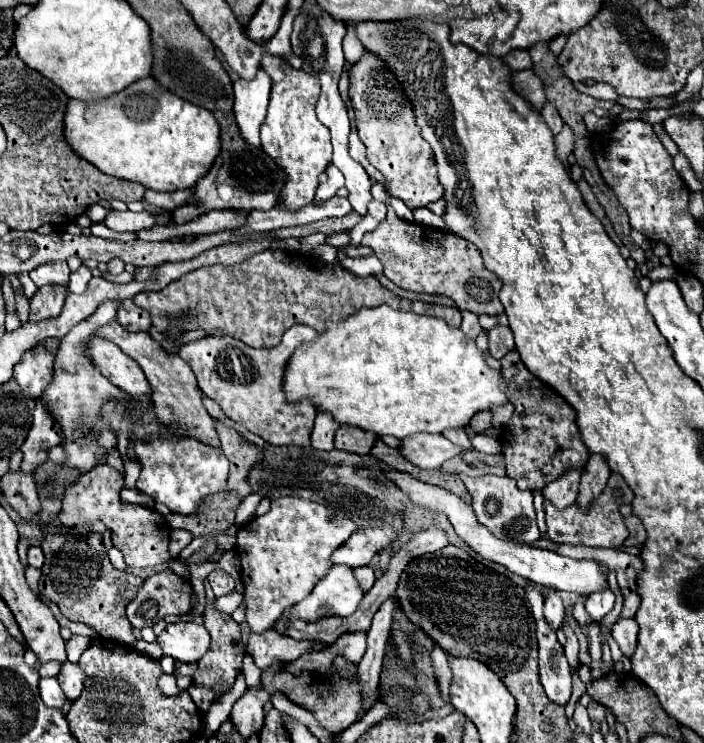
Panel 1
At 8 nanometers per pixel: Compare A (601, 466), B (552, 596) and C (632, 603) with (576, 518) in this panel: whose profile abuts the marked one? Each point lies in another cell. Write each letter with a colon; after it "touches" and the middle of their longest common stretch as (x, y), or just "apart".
A: touches (591, 502)
B: apart
C: touches (582, 544)

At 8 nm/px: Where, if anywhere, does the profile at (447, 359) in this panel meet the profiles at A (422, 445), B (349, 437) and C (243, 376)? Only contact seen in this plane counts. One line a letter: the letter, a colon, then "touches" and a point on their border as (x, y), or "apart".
A: touches (421, 432)
B: touches (360, 428)
C: touches (284, 373)

